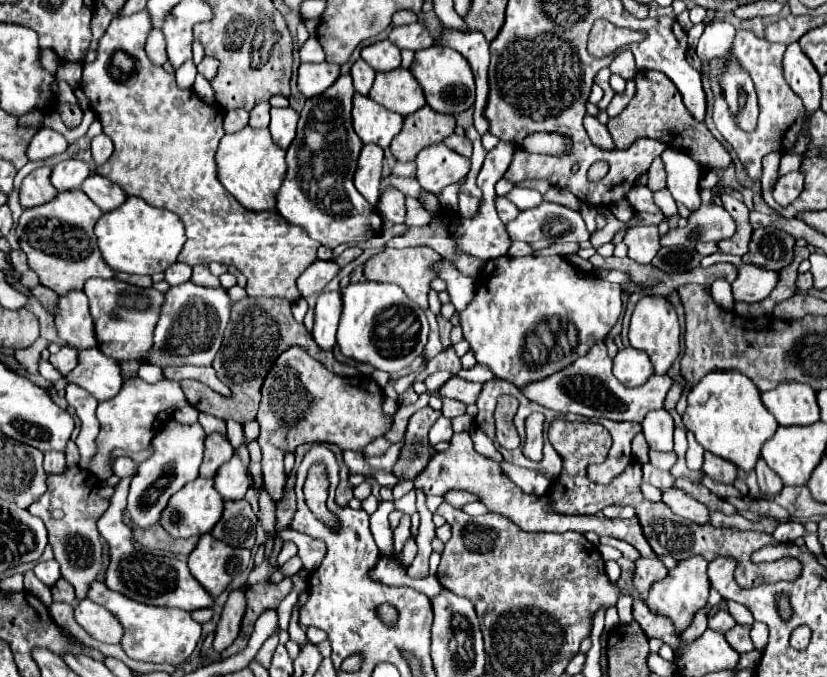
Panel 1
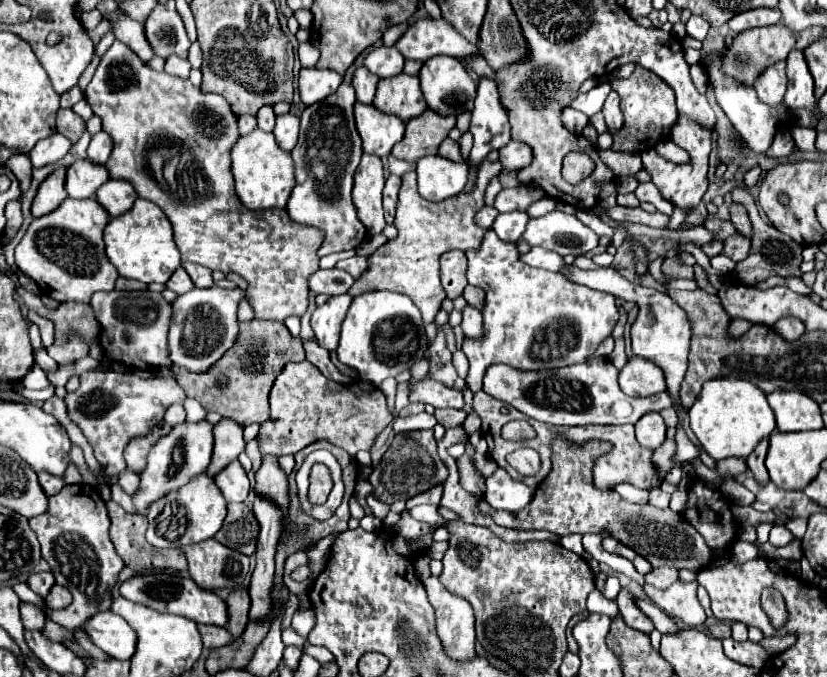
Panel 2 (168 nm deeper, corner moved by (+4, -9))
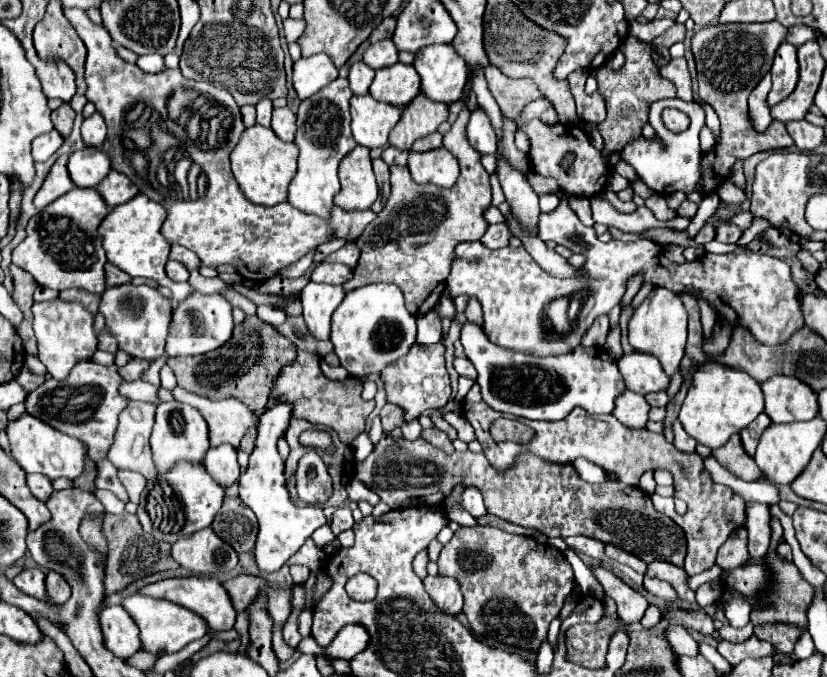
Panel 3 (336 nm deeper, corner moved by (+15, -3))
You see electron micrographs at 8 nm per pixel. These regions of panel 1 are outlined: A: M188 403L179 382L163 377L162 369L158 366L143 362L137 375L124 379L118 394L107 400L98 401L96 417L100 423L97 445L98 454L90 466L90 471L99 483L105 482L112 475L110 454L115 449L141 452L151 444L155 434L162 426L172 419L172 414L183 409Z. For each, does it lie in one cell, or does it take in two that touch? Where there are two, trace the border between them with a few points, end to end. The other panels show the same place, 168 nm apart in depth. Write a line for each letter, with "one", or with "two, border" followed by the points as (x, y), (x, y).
A: two, border (137, 375), (150, 382), (163, 378)

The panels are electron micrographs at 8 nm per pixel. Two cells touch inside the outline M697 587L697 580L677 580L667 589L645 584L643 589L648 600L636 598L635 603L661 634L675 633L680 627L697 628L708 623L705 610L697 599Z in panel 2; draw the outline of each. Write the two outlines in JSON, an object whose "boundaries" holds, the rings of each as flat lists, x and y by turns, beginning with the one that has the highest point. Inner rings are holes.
{"boundaries":[[[677,580,667,589,656,589,649,584,645,584,643,589,648,600,674,618,681,627,697,628,708,623,705,610,697,599,697,587,697,580]],[[636,598,635,603,637,608,653,621,655,630,660,631,661,634,675,633,680,629,681,625,674,618,669,617,664,611,661,611,650,600]]]}

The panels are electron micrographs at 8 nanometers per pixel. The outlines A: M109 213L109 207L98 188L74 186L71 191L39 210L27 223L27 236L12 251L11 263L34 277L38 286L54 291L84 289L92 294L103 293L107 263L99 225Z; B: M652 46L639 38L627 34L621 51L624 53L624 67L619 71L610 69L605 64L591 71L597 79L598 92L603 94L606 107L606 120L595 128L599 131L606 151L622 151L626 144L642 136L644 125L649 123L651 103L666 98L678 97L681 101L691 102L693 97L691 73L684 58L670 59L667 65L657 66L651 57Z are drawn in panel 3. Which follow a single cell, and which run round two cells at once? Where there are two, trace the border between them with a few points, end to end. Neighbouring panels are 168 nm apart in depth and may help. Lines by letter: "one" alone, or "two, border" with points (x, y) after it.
A: one
B: two, border (659, 66), (658, 73), (668, 79), (675, 87), (676, 96)

